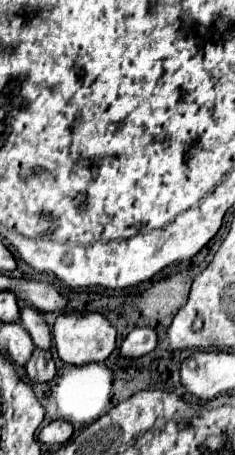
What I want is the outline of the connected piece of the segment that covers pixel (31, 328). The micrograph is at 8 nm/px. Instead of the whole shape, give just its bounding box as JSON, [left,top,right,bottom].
[20,306,52,350]

